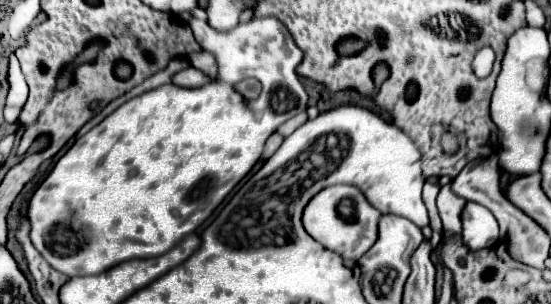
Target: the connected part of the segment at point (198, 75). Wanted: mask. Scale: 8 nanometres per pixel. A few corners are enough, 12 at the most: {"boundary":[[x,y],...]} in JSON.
{"boundary":[[182,69],[172,77],[180,87],[202,87],[212,81],[196,69]]}

